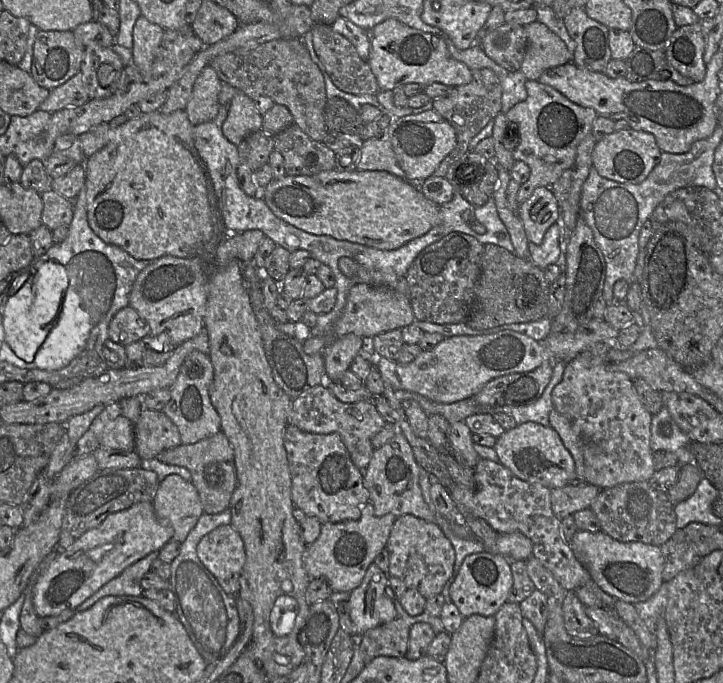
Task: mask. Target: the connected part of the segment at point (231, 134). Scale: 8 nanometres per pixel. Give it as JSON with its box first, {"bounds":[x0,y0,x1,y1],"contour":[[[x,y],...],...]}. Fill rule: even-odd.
{"bounds":[222,89,262,146],"contour":[[[237,89],[222,125],[223,135],[238,146],[249,134],[261,130],[262,118],[254,100]]]}

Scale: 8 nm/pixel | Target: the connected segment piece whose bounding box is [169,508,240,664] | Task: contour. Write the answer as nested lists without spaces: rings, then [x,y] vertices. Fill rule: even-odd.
[[[230,508],[218,514],[203,513],[181,543],[179,554],[170,563],[169,589],[175,597],[174,613],[207,664],[224,656],[233,645],[239,634],[240,620],[236,596],[224,592],[213,574],[201,562],[196,550],[203,536],[221,525],[230,523]]]

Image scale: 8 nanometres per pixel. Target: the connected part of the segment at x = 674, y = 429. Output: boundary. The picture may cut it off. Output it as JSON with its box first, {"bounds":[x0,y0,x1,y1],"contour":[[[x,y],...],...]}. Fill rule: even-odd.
{"bounds":[650,406,695,464],"contour":[[[663,406],[657,414],[652,415],[650,447],[653,452],[658,450],[674,452],[680,464],[695,462],[690,450],[692,439],[683,432],[672,419],[668,409]],[[662,425],[670,425],[670,435],[662,433]]]}

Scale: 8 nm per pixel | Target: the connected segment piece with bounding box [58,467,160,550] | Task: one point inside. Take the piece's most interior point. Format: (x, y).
(109, 490)

